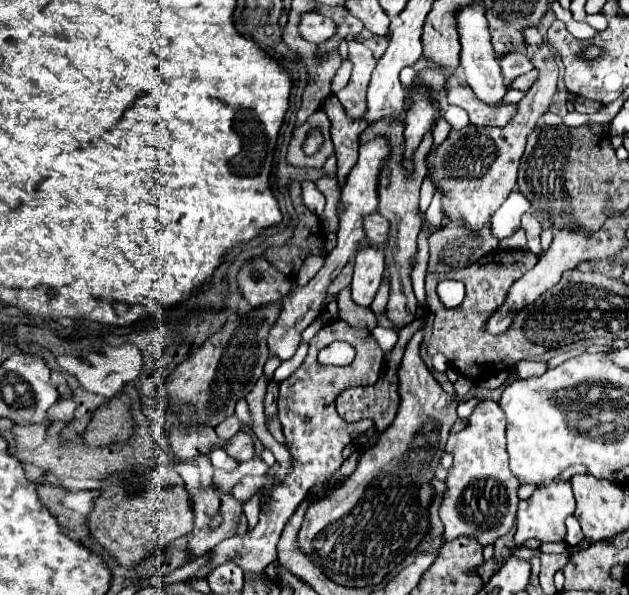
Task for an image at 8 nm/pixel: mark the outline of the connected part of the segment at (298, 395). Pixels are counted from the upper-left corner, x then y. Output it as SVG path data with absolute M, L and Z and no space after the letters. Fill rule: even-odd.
M331 320L315 334L315 338L309 342L309 354L301 364L301 368L279 384L279 392L283 398L279 400L279 418L283 422L283 434L287 440L285 446L291 454L291 472L283 482L275 482L273 478L245 476L243 482L235 486L233 496L243 504L249 502L253 496L269 496L269 500L259 510L257 526L251 532L247 532L243 538L233 538L233 542L223 540L221 544L217 544L213 564L203 572L195 574L195 578L205 578L215 566L223 564L227 558L239 564L245 572L263 572L271 562L277 560L275 546L279 542L281 530L287 524L289 516L299 506L299 502L307 496L307 492L313 486L325 486L327 480L331 480L331 476L343 464L343 448L349 442L353 442L355 436L367 432L373 426L371 420L359 420L347 424L335 412L337 394L351 386L375 384L381 372L381 364L383 364L383 350L377 346L371 332L367 330L347 326L347 322L343 320ZM335 340L351 344L355 348L355 360L349 366L317 366L317 352Z

